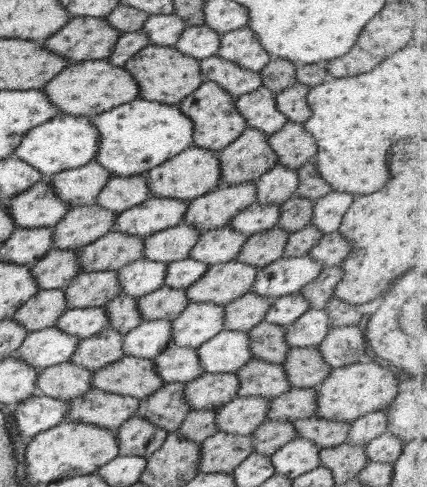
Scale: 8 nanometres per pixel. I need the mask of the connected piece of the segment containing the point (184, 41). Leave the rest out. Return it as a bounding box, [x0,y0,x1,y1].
[174,26,220,60]

